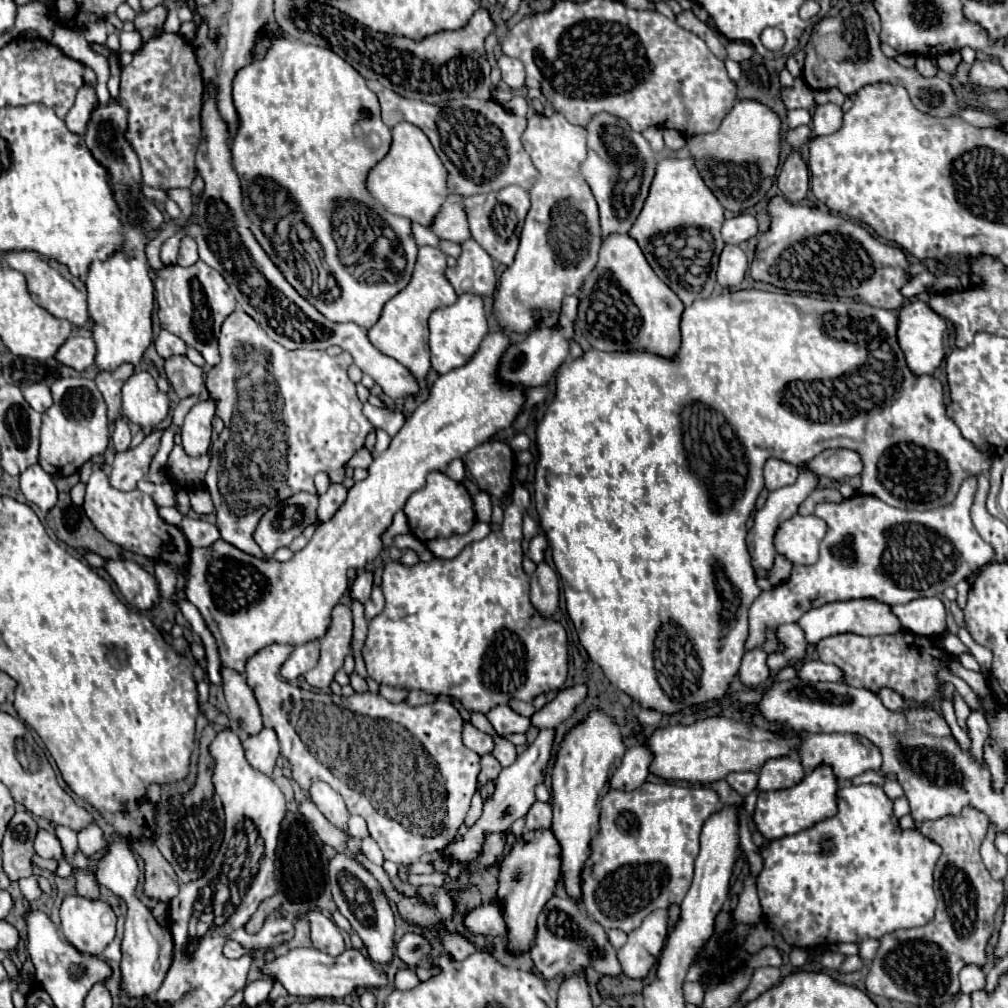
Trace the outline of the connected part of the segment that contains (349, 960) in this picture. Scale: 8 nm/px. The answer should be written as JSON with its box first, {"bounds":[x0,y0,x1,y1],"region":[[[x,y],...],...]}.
{"bounds":[261,949,387,999],"region":[[[291,949],[289,953],[275,957],[273,961],[267,961],[261,967],[261,973],[279,981],[289,995],[303,997],[303,999],[343,999],[351,995],[351,991],[357,989],[379,989],[387,987],[387,975],[385,971],[375,965],[367,955],[363,955],[357,949],[347,949],[341,955],[333,957],[319,949]]]}

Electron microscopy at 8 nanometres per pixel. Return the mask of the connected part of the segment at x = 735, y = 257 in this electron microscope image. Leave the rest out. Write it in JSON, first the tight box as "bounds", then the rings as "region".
{"bounds":[717,245,747,287],"region":[[[725,245],[719,267],[717,267],[717,283],[721,287],[737,287],[747,271],[747,257],[737,245]]]}

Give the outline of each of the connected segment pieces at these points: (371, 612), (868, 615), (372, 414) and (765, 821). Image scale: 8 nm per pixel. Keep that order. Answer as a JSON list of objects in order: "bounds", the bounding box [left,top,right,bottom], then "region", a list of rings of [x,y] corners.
[{"bounds":[365,587,383,621],"region":[[[373,587],[371,599],[365,603],[365,619],[371,621],[373,617],[377,617],[383,611],[383,593],[379,587]]]},{"bounds":[797,599,903,643],"region":[[[849,599],[849,601],[835,601],[817,609],[809,609],[799,621],[797,621],[803,631],[805,639],[809,643],[817,643],[825,637],[831,637],[833,633],[857,633],[857,635],[889,635],[903,631],[901,621],[891,613],[891,607],[877,601],[877,599]]]},{"bounds":[363,403,405,437],"region":[[[365,403],[363,413],[365,413],[365,417],[373,423],[373,427],[387,431],[391,437],[395,437],[405,423],[405,417],[401,411],[379,409],[379,407],[373,407],[373,405],[369,405],[369,403]]]},{"bounds":[753,765,837,841],"region":[[[821,765],[791,789],[759,791],[753,823],[767,841],[799,833],[801,829],[813,825],[813,821],[821,821],[821,817],[829,817],[829,813],[837,809],[837,797],[833,797],[833,793],[837,793],[837,779],[829,765]]]}]

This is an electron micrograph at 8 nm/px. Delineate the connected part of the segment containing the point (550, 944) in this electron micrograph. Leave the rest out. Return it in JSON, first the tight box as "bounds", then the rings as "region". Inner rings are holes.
{"bounds":[529,897,623,979],"region":[[[551,897],[551,901],[545,905],[537,925],[535,947],[529,951],[529,955],[545,979],[585,969],[595,969],[607,977],[619,977],[623,973],[617,959],[617,949],[609,943],[605,929],[585,913],[577,899],[571,897]]]}

